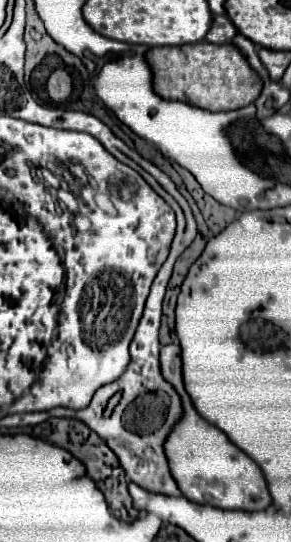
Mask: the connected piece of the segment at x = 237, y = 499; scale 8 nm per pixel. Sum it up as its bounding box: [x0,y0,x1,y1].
[161,344,271,510]

